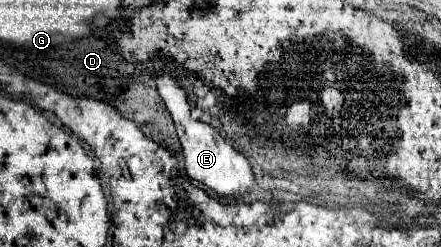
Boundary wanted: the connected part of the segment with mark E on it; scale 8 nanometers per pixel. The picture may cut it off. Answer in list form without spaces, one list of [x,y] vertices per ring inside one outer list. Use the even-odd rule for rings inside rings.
[[[158,73],[156,75],[156,87],[158,87],[158,93],[160,93],[166,109],[170,111],[170,115],[174,119],[176,133],[180,137],[184,157],[186,157],[188,177],[204,183],[206,187],[214,189],[220,195],[234,195],[234,193],[242,195],[242,193],[250,191],[254,185],[254,173],[252,173],[248,159],[242,153],[238,153],[232,145],[228,145],[220,137],[216,127],[206,125],[202,121],[194,121],[190,117],[190,103],[188,103],[188,95],[182,89],[182,85],[170,73]]]

